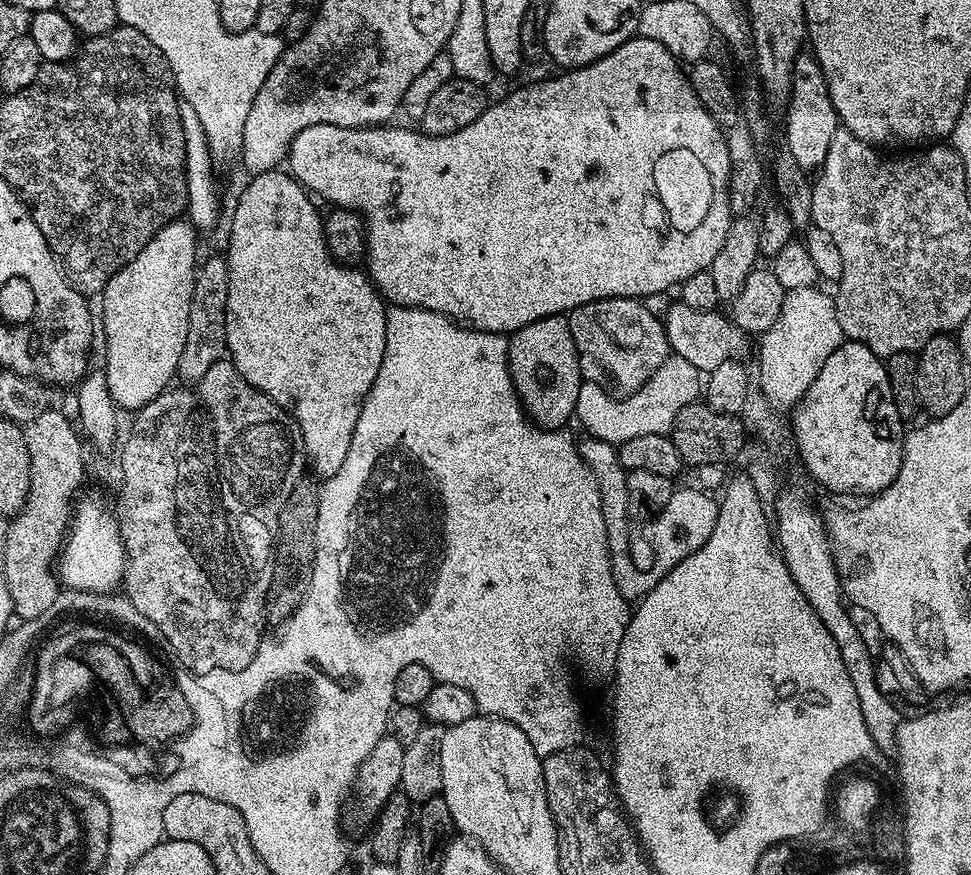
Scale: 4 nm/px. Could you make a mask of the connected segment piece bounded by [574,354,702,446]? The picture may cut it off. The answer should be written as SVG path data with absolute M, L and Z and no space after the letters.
M669 354L654 370L654 374L634 394L629 396L610 396L602 386L581 383L578 390L575 419L580 419L583 431L594 438L602 438L602 442L610 442L619 446L630 442L630 438L643 438L646 434L669 435L682 410L686 406L697 403L702 396L702 373L686 358Z

